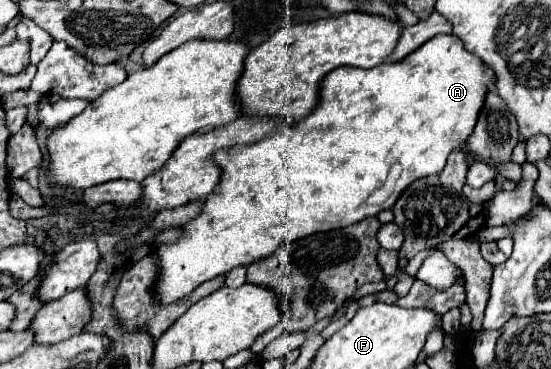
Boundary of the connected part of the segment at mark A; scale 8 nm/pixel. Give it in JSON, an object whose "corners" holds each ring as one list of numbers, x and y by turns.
{"corners":[[439,34,431,40,427,40,421,48,417,48,415,52,411,52,409,56,405,56,403,60,397,62,383,62,381,66,375,68,353,68,353,66,341,66,337,70,333,70,331,74,325,76,323,82,323,90,321,90,321,98,319,98,319,106,317,110,307,116,305,120,285,126,281,130,277,130,273,136,263,138,255,144,247,144,247,146,233,146,229,150,219,150,215,154,217,162,221,162,223,166,223,176,221,176,221,184,213,190,213,194,207,196,205,204,203,204,203,212,187,222,185,228,185,236,179,238,175,244,157,244,155,254,159,258,161,264,161,274,155,286,155,296,161,304,169,304,175,302,187,294,191,294,199,284,203,284,205,280,211,280,219,274,227,274,231,268,239,266,239,264,251,264,257,258,267,258,269,254,273,254,273,250,281,244,281,242,293,242,297,238,305,238,309,234,317,234,317,232,327,232,327,230,335,230,335,228,345,228,349,224,355,224,363,218,369,216,377,216,377,212,391,208,395,204,395,200,399,198,399,194,415,180,419,180,421,176,429,176,429,174,437,174,449,154,455,148,461,148,461,144,471,136,473,126,477,124,477,118,481,114,481,106,485,104,485,96,489,90,493,90,497,84,497,74,477,56,469,54,463,48,461,38,453,36,453,34]]}

